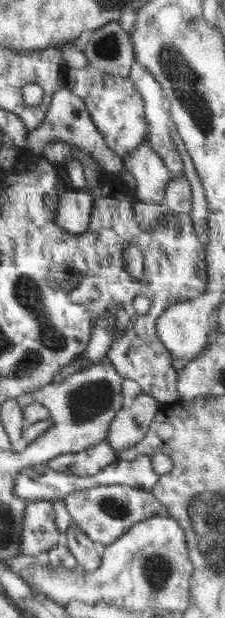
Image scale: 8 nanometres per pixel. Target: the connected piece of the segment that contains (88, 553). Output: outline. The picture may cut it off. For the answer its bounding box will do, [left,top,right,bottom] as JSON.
[62,524,101,571]

